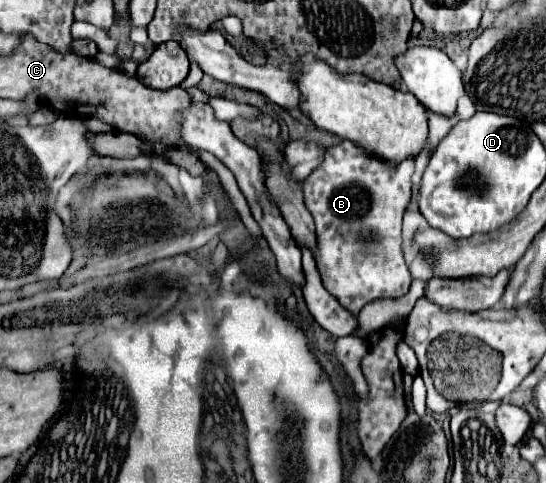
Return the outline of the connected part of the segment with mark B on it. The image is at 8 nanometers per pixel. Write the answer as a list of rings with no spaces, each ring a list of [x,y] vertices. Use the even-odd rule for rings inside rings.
[[[342,141],[326,151],[322,165],[304,181],[304,199],[316,221],[316,265],[324,279],[324,287],[354,315],[358,315],[366,303],[378,297],[402,297],[410,287],[412,279],[402,257],[400,229],[404,209],[410,203],[412,173],[412,157],[392,167],[368,155],[360,145]],[[360,231],[376,233],[374,241],[364,243],[358,239]]]

